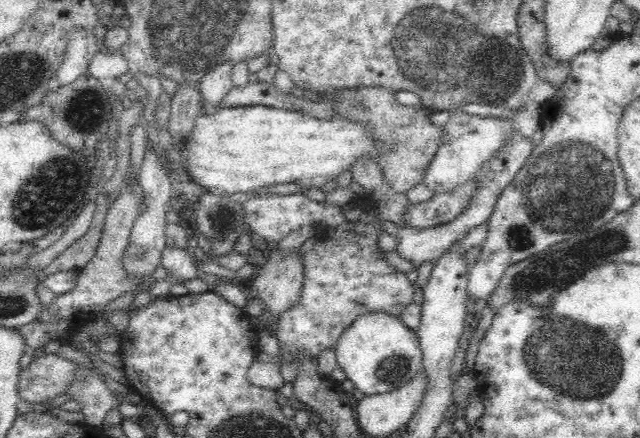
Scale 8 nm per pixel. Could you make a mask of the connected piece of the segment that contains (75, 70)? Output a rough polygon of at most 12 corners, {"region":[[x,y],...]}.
{"region":[[73,31],[56,85],[88,73],[98,53],[94,33]]}

